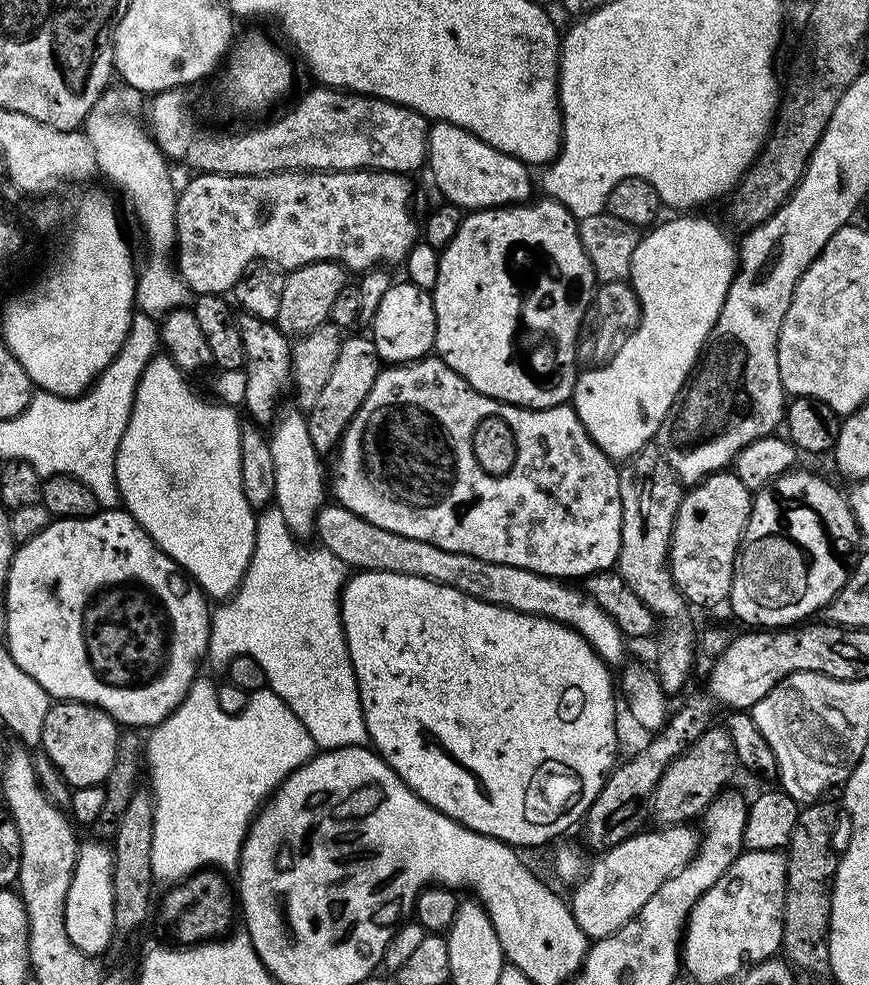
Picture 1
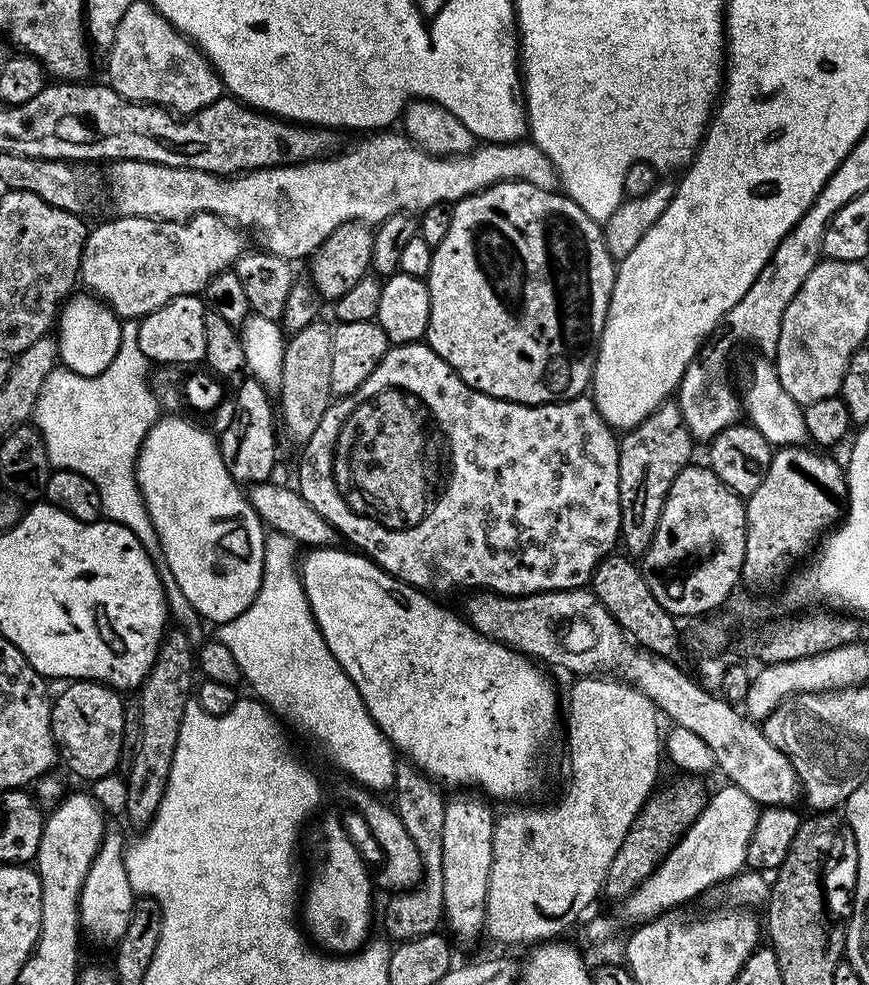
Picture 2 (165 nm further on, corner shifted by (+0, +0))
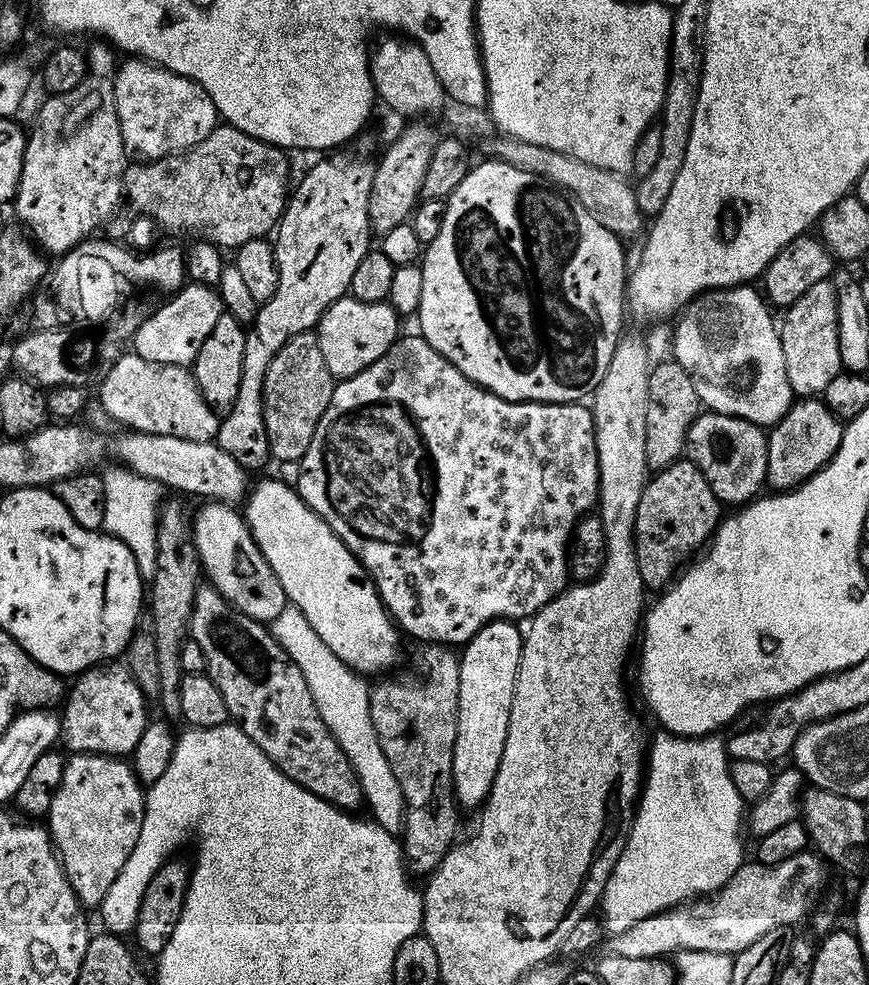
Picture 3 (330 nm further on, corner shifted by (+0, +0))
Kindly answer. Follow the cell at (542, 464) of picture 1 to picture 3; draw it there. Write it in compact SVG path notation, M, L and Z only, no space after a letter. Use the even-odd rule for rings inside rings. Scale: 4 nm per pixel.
M413 334L404 338L397 339L368 368L337 383L330 406L326 406L326 414L322 414L318 430L314 430L310 450L306 450L299 460L301 477L295 489L308 507L314 509L332 527L336 537L356 555L364 571L372 577L380 601L401 633L408 635L409 632L414 639L424 640L420 642L425 645L463 646L491 620L527 621L539 608L546 606L546 602L569 587L568 553L572 529L597 507L600 499L600 471L592 410L580 402L538 404L504 400L466 378L458 366L442 358L442 354L426 343L423 336Z

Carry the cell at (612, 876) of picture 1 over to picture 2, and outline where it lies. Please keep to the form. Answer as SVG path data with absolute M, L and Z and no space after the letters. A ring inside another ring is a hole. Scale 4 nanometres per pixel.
M725 783L721 792L711 793L702 814L690 825L656 871L642 881L622 902L624 916L635 922L647 922L661 917L670 908L684 904L703 894L715 884L731 881L746 865L746 846L760 817L760 808L746 790Z

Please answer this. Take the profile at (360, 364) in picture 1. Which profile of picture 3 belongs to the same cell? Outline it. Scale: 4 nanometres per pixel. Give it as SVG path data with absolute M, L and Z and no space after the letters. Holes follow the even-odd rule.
M351 296L339 299L323 312L316 327L322 356L333 379L341 380L356 376L372 365L396 343L399 334L399 313L387 302L364 303Z

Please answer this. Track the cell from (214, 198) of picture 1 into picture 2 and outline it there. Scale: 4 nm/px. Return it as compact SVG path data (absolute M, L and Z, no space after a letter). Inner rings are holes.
M200 212L188 220L155 220L121 215L115 219L89 231L82 250L78 280L88 287L85 289L91 295L103 300L121 318L143 318L174 298L203 293L210 278L219 272L229 271L246 248L245 233L212 212Z

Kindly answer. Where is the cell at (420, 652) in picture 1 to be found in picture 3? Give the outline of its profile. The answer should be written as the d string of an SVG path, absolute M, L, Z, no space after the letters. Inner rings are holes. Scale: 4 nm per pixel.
M279 478L262 481L257 488L255 485L249 491L242 515L248 521L254 542L262 550L266 562L270 562L270 570L274 570L278 582L282 582L282 590L291 607L306 614L306 622L314 626L318 638L322 638L322 642L326 642L326 646L330 646L330 650L334 650L342 662L361 674L380 672L399 662L402 633L380 601L372 577L364 571L356 555L336 537L332 527L314 509L308 507L295 487L284 484Z

